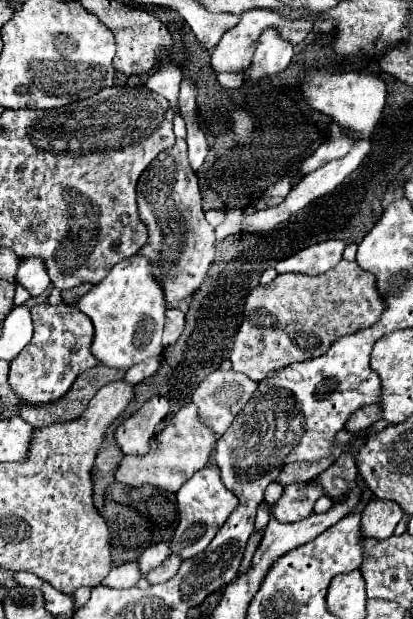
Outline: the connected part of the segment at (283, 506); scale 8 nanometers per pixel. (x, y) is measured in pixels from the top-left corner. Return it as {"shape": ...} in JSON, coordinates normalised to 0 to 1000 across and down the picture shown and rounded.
{"shape":[[[763,777],[695,784],[680,806],[656,822],[656,835],[666,835],[676,845],[729,842],[758,829],[763,809],[782,800],[787,800],[782,787]]]}

